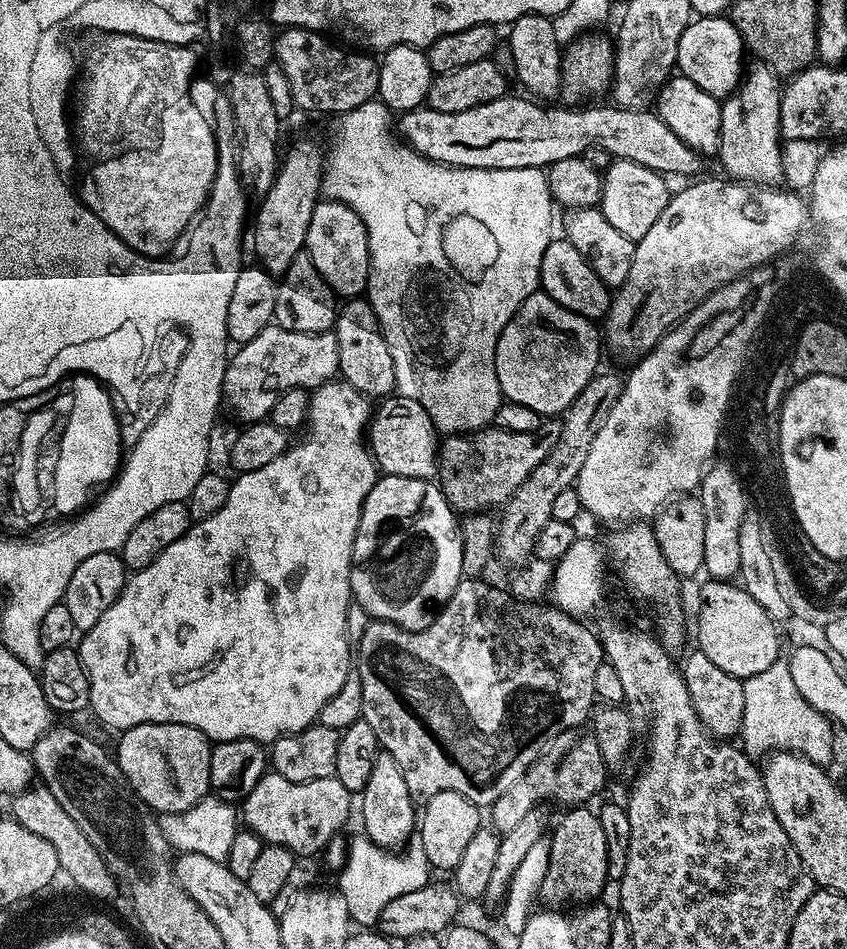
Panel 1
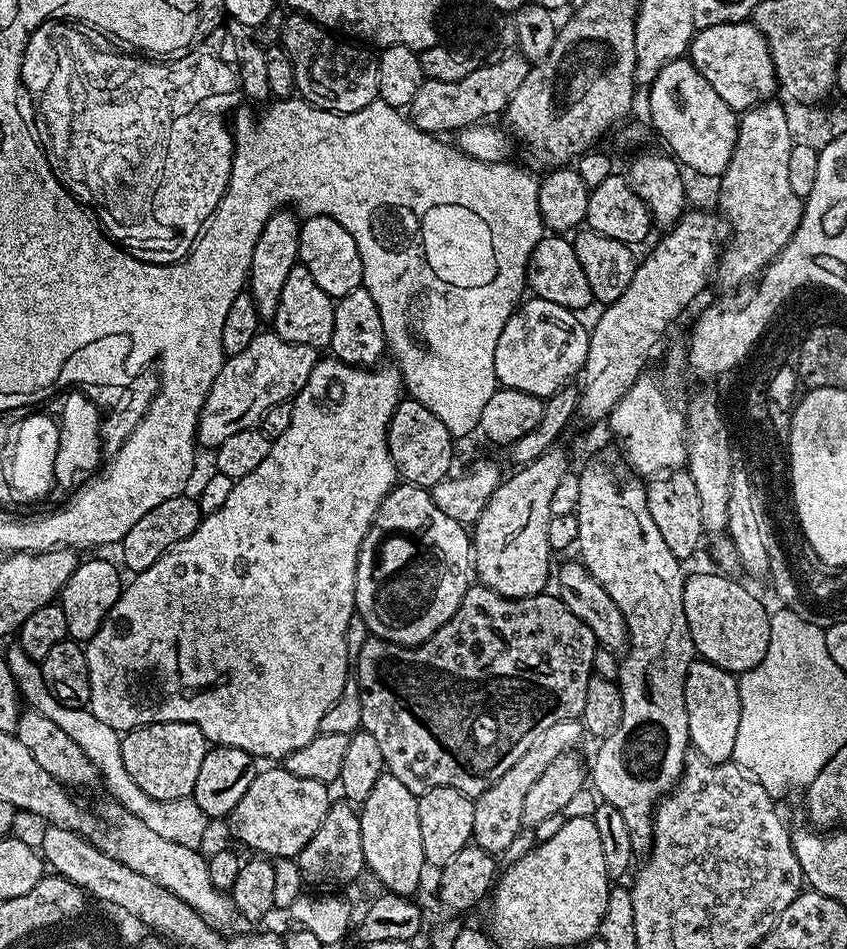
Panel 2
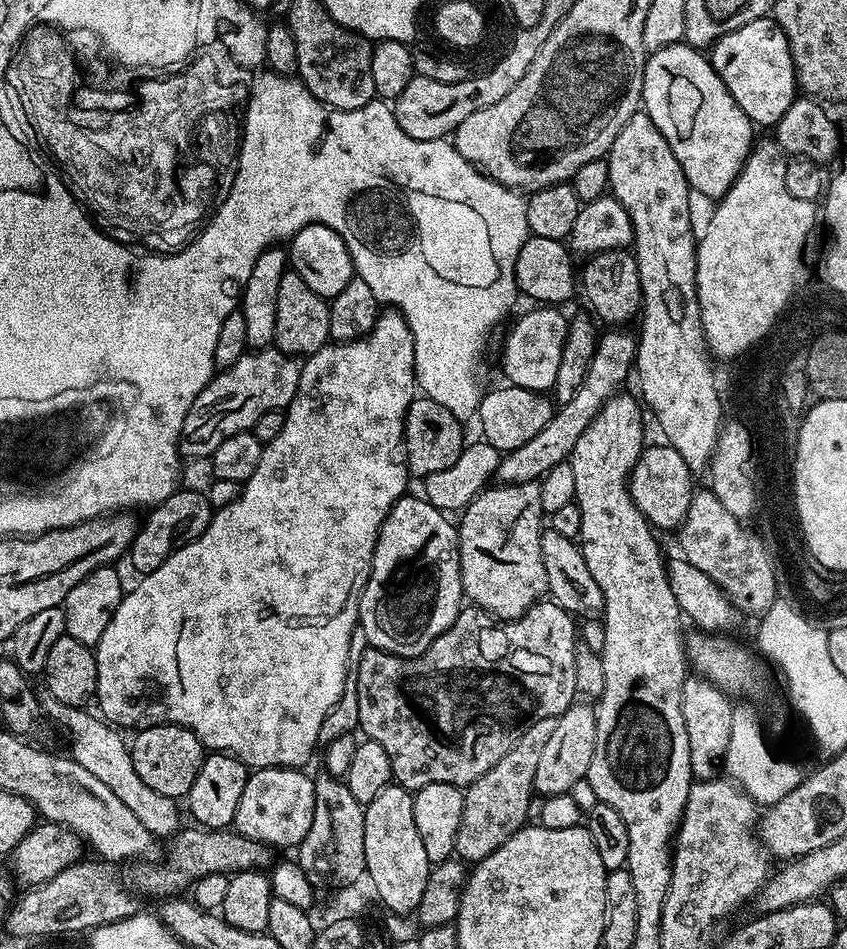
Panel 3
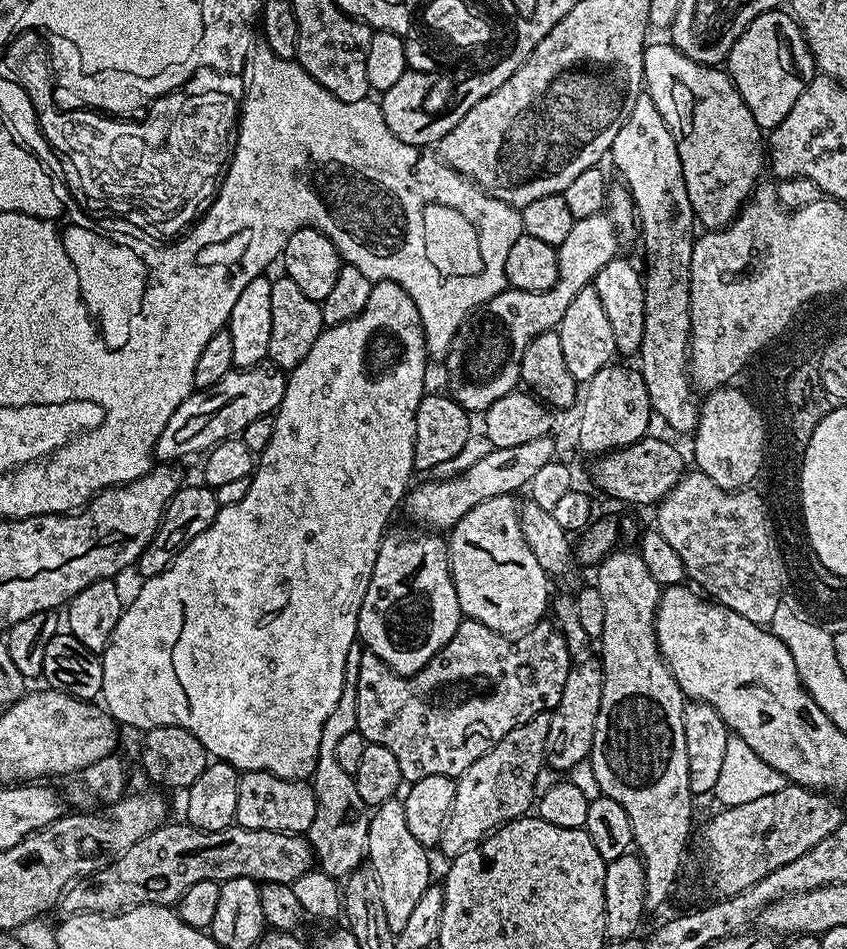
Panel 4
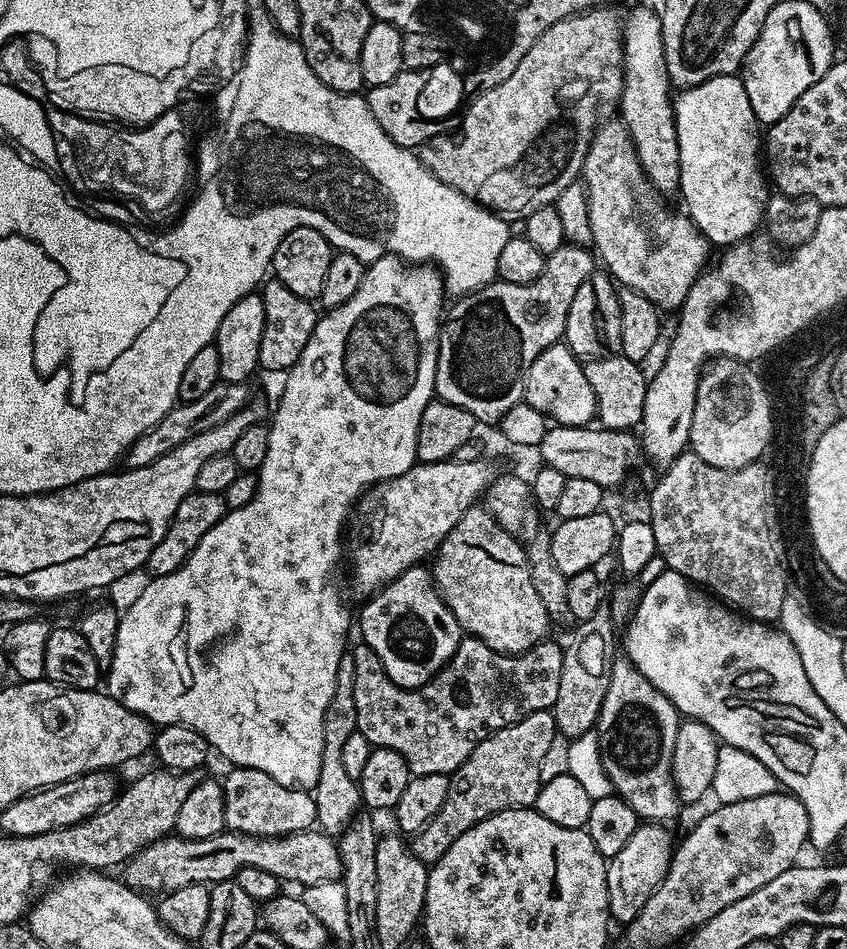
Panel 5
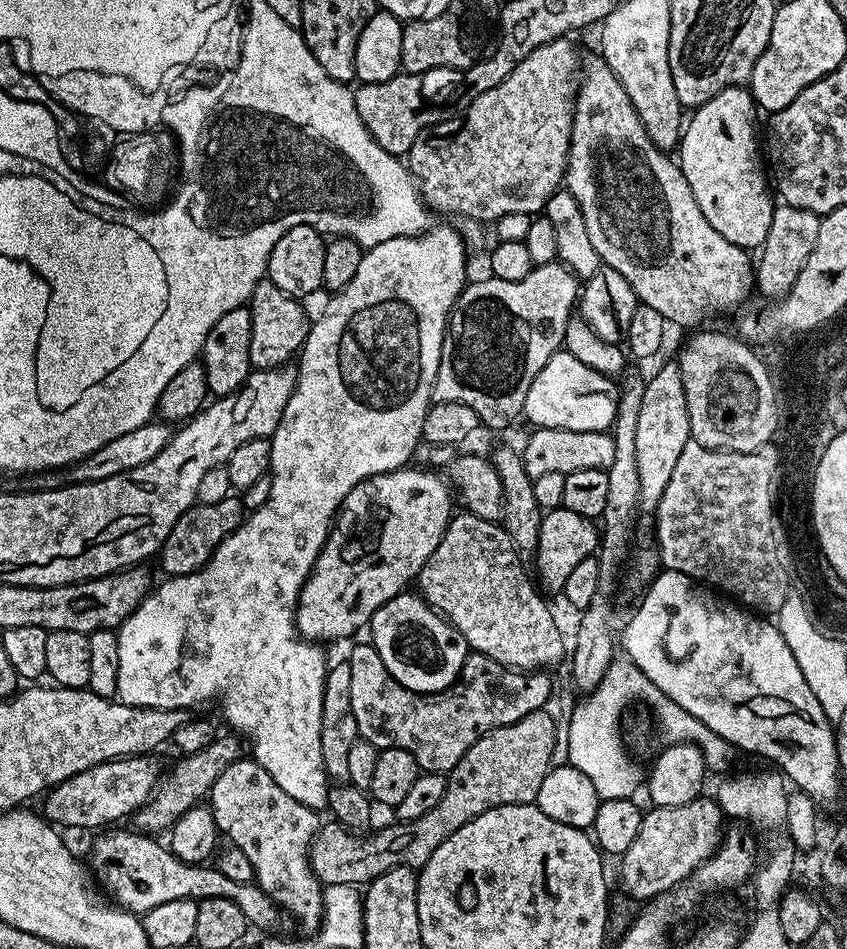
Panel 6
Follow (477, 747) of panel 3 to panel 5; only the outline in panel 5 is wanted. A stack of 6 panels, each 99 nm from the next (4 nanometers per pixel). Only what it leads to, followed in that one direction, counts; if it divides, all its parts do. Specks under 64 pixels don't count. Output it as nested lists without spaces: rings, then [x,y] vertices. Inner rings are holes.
[[[465,635],[461,639],[456,653],[448,659],[447,666],[434,679],[428,680],[420,688],[403,688],[402,686],[398,686],[386,674],[382,662],[378,658],[378,654],[374,654],[374,650],[370,650],[370,646],[366,643],[360,642],[357,644],[357,648],[354,649],[355,647],[353,647],[350,652],[354,658],[354,710],[358,710],[356,731],[361,732],[375,747],[398,750],[398,754],[402,754],[408,771],[413,776],[421,776],[422,774],[442,774],[443,776],[448,776],[455,772],[458,766],[462,766],[462,762],[466,762],[466,758],[470,758],[470,754],[474,750],[474,746],[478,746],[478,742],[482,742],[490,734],[494,734],[498,730],[502,730],[506,726],[510,726],[514,722],[526,718],[532,712],[537,712],[543,708],[551,709],[555,699],[558,698],[558,686],[562,679],[564,648],[560,644],[559,646],[556,645],[552,641],[552,638],[541,640],[539,644],[535,644],[528,652],[521,652],[518,656],[510,656],[506,652],[495,652],[490,646],[486,646],[486,642],[482,642],[477,636]]]

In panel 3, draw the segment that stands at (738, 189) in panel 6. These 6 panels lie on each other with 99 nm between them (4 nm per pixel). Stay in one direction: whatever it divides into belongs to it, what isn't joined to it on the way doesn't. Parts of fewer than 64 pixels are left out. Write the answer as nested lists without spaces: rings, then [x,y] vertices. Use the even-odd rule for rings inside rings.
[[[687,42],[666,45],[653,51],[644,61],[642,94],[643,111],[647,112],[654,126],[658,126],[662,138],[670,142],[670,150],[674,150],[674,158],[678,158],[682,166],[682,174],[686,174],[689,189],[693,193],[701,192],[709,196],[712,202],[719,201],[730,190],[752,152],[754,125],[750,118],[746,118],[746,114],[742,114],[742,106],[730,98],[730,90],[726,90],[722,78],[718,78],[711,59],[701,49],[693,48]]]

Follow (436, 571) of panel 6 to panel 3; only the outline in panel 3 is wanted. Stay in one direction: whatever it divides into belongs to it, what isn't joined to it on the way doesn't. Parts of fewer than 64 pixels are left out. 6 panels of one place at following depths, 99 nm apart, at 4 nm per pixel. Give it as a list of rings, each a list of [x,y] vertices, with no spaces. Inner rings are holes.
[[[531,480],[525,484],[497,483],[495,487],[488,486],[479,492],[463,510],[461,520],[458,520],[460,573],[465,597],[497,621],[507,622],[518,619],[548,591],[546,566],[542,566],[540,545],[540,534],[546,524],[546,514],[542,510],[542,490],[537,481]]]

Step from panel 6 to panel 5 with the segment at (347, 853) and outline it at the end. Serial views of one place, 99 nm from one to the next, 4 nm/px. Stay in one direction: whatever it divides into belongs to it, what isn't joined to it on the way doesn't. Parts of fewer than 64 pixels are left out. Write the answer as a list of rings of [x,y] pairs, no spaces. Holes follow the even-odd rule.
[[[543,708],[490,734],[482,742],[478,742],[478,746],[474,746],[470,758],[466,758],[466,762],[462,762],[462,766],[458,766],[455,772],[451,773],[450,790],[446,794],[446,802],[442,802],[442,810],[438,810],[438,814],[434,814],[434,818],[430,818],[430,822],[422,831],[411,837],[410,847],[416,857],[423,864],[434,865],[438,862],[438,858],[442,858],[442,854],[446,854],[446,850],[450,850],[450,846],[454,846],[454,842],[458,842],[458,838],[462,838],[462,834],[466,834],[466,830],[470,830],[470,826],[474,826],[502,810],[533,807],[541,787],[539,770],[542,758],[545,757],[546,750],[549,749],[550,742],[554,741],[557,732],[554,712]],[[225,830],[210,838],[194,840],[187,840],[175,834],[163,836],[161,840],[155,840],[150,846],[141,848],[131,856],[123,865],[122,879],[129,888],[134,888],[141,894],[163,894],[191,884],[220,884],[224,880],[233,879],[242,870],[246,870],[246,866],[258,866],[258,870],[267,870],[282,882],[288,883],[289,880],[292,884],[300,884],[299,886],[340,880],[344,872],[338,843],[323,830],[291,832],[286,836],[247,836],[241,832]]]

